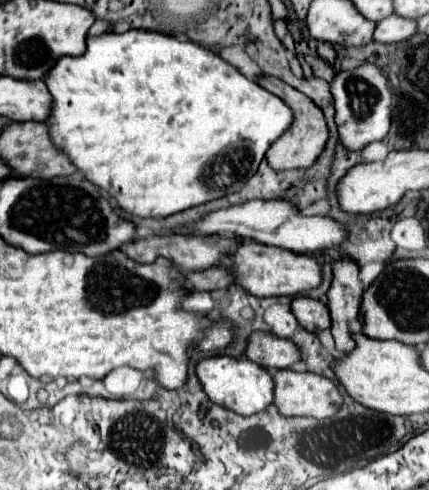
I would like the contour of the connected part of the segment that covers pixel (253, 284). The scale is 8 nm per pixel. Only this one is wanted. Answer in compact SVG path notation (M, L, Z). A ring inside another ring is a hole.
M255 241L241 243L241 249L237 249L237 253L233 253L231 269L235 273L235 281L255 297L301 295L311 289L317 289L323 279L323 269L313 257L289 253L289 251L277 249L277 247L267 247L267 245L255 243Z

